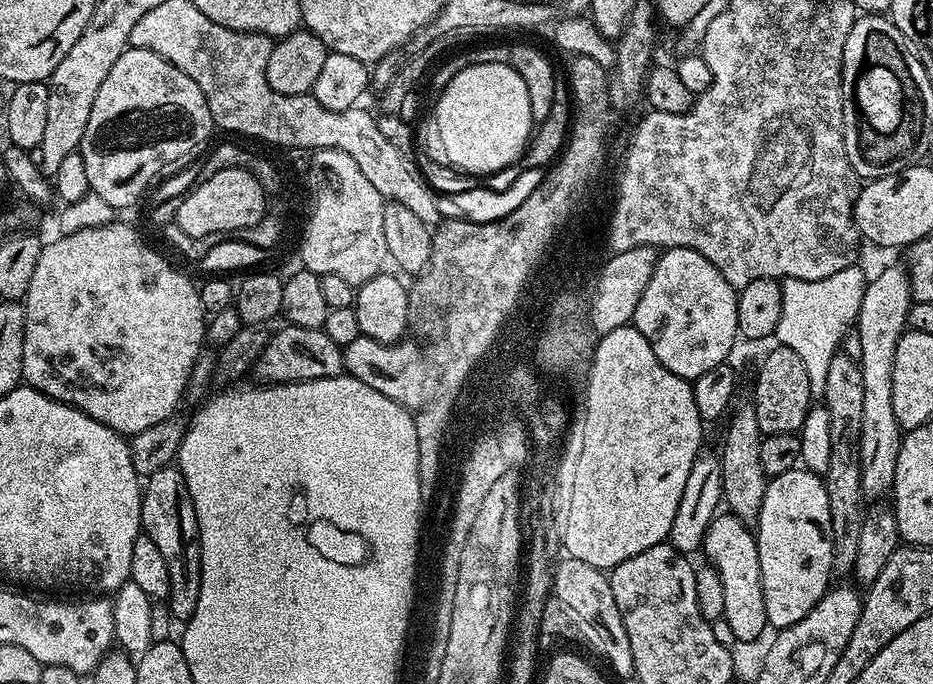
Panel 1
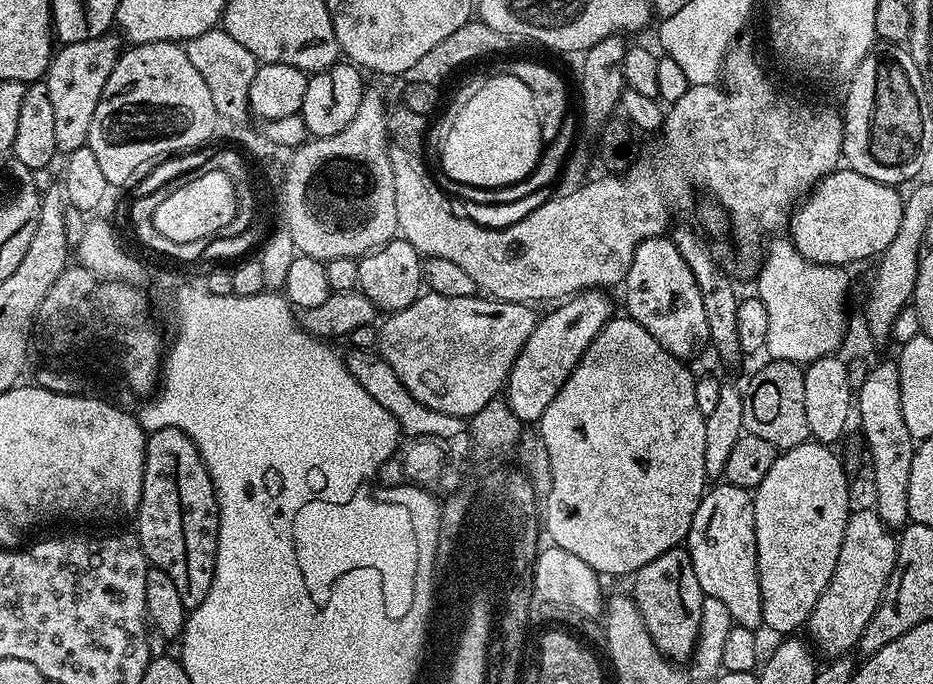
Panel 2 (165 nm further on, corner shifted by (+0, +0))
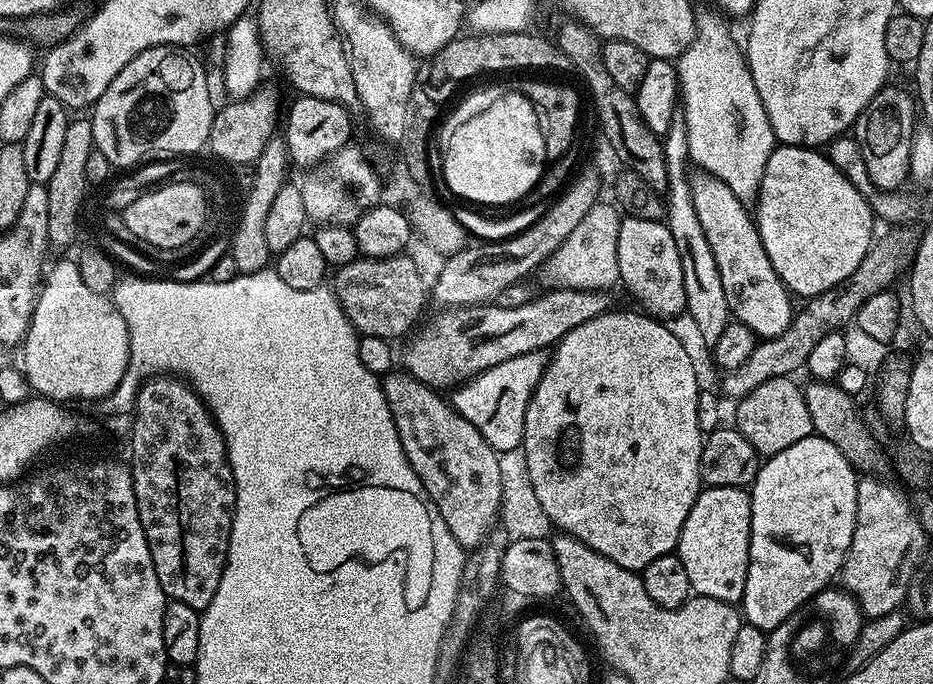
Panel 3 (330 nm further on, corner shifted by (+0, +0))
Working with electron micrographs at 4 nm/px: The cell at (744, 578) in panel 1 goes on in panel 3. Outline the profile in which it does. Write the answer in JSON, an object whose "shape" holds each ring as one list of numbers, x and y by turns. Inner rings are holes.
{"shape":[[722,486,721,488,705,487,700,493,700,497,694,502,694,506,690,510,690,514,686,518,686,522,682,526,682,534,680,535,680,543,678,545,678,555,682,566,686,566,686,575,690,578,690,586,693,593,706,598,718,598,727,604,739,605,744,598,746,590,746,570,750,562,750,534,752,533,752,498,745,489,731,488,730,486]]}

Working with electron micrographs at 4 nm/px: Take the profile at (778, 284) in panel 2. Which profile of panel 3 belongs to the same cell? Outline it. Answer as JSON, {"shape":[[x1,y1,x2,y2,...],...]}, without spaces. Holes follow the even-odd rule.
{"shape":[[702,10,696,12,696,40,688,49,679,56,675,61,676,72,680,75,680,94,679,99,682,101,682,115,686,126,686,138,689,139,689,161,693,165,696,164,697,169,703,170,707,175,716,176,724,182,726,186,730,186,730,190,734,190,734,194,738,194,738,198,745,202,755,201,756,193,760,191,760,182,766,162,770,158,770,154,778,147,778,141,774,130,770,126,770,118,766,118,766,110,762,106,762,98,758,98,758,86,754,86,754,78,748,69,748,62,745,53,736,45,736,40,732,37,732,32,728,29,729,21,723,15,717,14,715,11]]}

